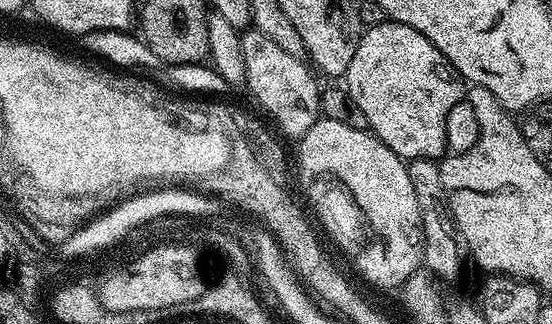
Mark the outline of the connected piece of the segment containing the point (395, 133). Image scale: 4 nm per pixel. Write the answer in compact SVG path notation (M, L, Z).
M386 21L374 27L365 27L361 33L359 49L355 49L355 57L351 57L351 65L347 65L347 73L343 76L343 86L349 95L363 109L363 117L369 122L368 130L381 139L390 149L408 161L411 159L440 160L446 154L445 126L449 123L449 114L457 107L457 102L464 100L467 87L461 75L411 25L403 25Z

